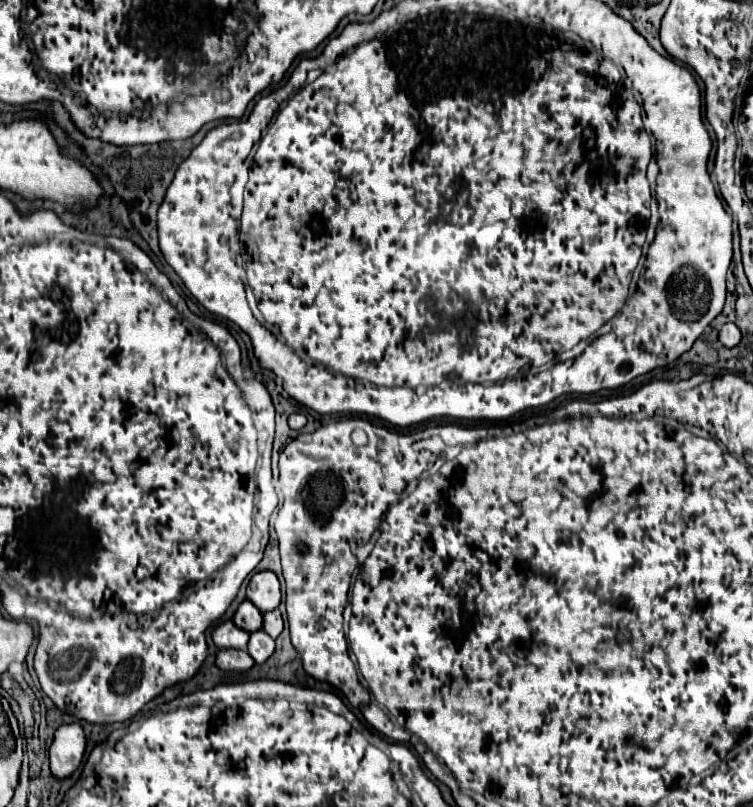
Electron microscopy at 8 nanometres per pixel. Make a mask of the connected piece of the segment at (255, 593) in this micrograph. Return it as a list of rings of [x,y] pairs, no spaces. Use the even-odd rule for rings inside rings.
[[[259,571],[251,577],[247,585],[247,599],[261,611],[273,611],[281,603],[281,589],[279,579],[273,571]]]

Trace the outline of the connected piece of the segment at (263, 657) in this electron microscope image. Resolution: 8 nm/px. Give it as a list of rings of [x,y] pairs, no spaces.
[[[257,631],[257,633],[251,633],[251,639],[249,639],[249,655],[255,659],[257,665],[265,663],[273,651],[275,651],[275,641],[265,633],[265,631]]]

